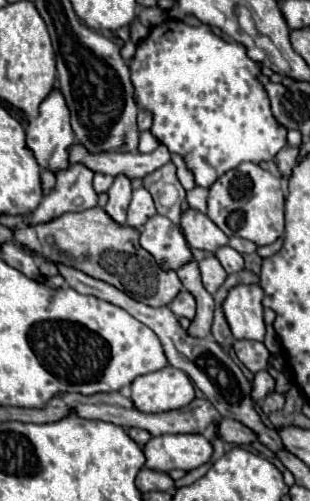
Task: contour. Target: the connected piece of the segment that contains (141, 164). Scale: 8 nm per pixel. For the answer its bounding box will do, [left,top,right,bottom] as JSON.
[70,145,170,179]

